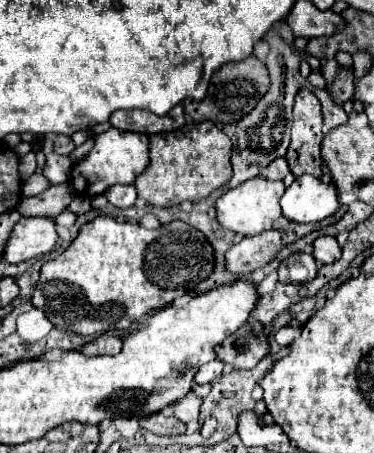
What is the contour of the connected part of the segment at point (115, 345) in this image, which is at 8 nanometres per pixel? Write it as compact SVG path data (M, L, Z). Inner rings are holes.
M99 335L95 341L83 345L83 355L91 357L91 355L117 355L121 351L121 339L119 337L111 337L111 335Z

